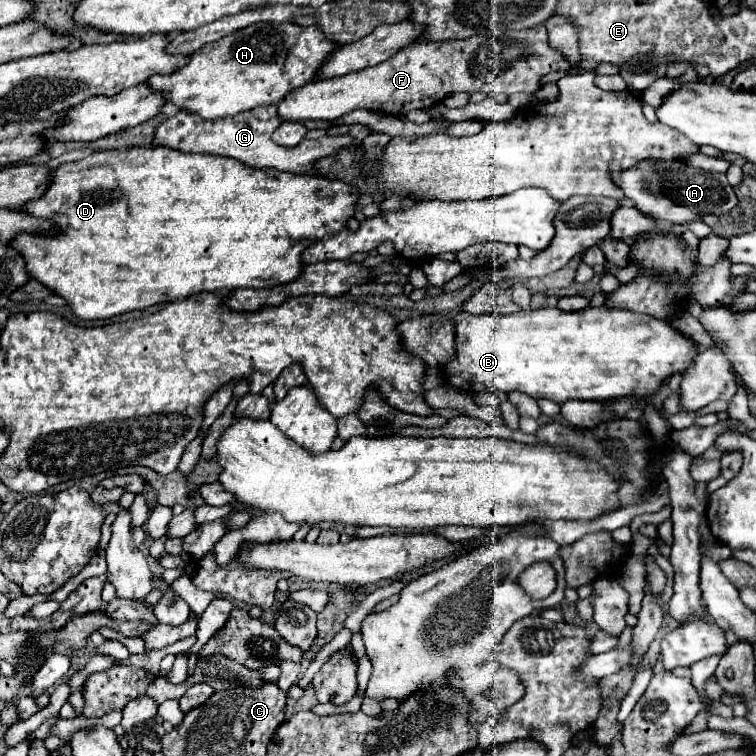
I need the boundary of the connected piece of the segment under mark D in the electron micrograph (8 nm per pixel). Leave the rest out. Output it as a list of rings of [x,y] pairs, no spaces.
[[[132,148],[132,150],[106,150],[106,152],[94,152],[92,156],[80,160],[80,162],[68,162],[54,170],[52,184],[48,186],[44,198],[32,200],[24,206],[24,210],[38,218],[52,218],[60,232],[56,236],[38,236],[38,234],[18,234],[12,240],[12,246],[24,256],[26,270],[30,278],[46,284],[52,288],[58,296],[66,298],[72,312],[82,320],[100,320],[100,318],[112,318],[124,312],[132,310],[144,310],[154,304],[182,300],[198,292],[222,292],[222,290],[236,290],[236,288],[272,288],[276,284],[286,284],[298,278],[302,274],[304,262],[302,252],[322,240],[324,236],[332,236],[340,232],[350,218],[356,214],[356,202],[360,198],[360,192],[356,186],[346,184],[342,180],[334,180],[330,176],[318,176],[318,174],[294,174],[294,172],[280,172],[280,170],[260,170],[260,168],[248,168],[246,164],[224,158],[224,156],[208,156],[208,154],[186,154],[172,148]]]

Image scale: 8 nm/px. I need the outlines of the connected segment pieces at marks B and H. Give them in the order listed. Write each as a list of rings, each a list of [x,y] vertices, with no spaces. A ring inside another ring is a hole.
[[[558,308],[520,310],[508,316],[482,314],[472,316],[458,312],[456,320],[456,358],[446,366],[448,382],[466,392],[520,390],[532,398],[548,398],[556,404],[566,400],[592,400],[608,402],[616,398],[640,398],[654,396],[660,386],[674,374],[684,372],[694,364],[698,344],[686,334],[678,332],[666,320],[658,320],[648,314],[638,314],[618,308],[592,308],[580,312],[562,312]]]
[[[256,24],[204,46],[190,56],[184,68],[166,76],[152,76],[148,84],[160,90],[168,102],[200,118],[224,118],[256,106],[278,104],[292,90],[312,82],[336,48],[338,44],[330,42],[318,26]]]

